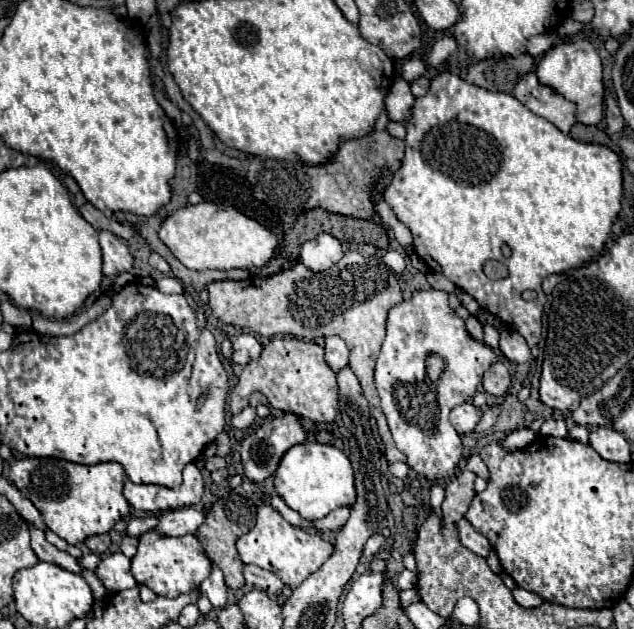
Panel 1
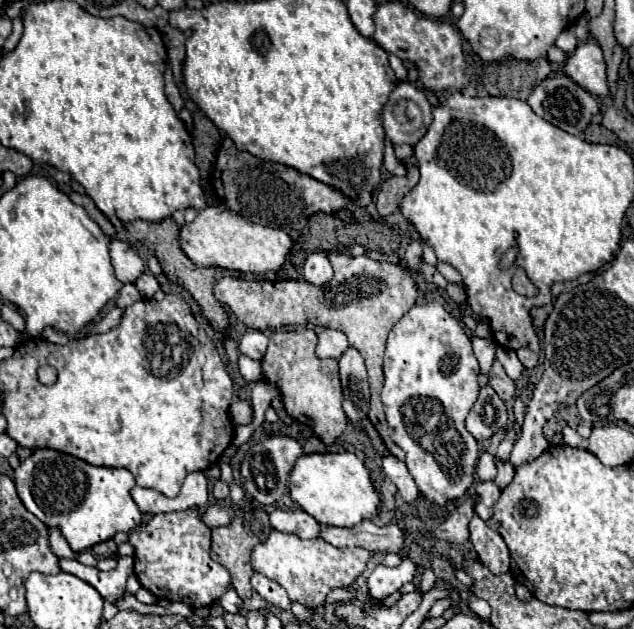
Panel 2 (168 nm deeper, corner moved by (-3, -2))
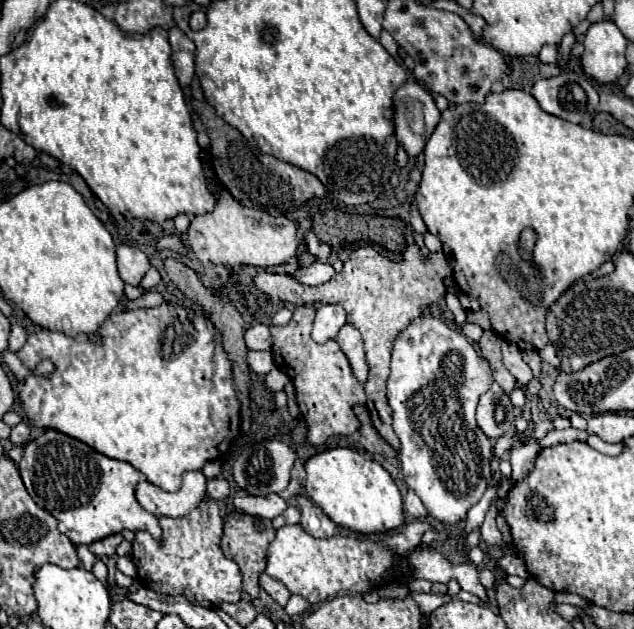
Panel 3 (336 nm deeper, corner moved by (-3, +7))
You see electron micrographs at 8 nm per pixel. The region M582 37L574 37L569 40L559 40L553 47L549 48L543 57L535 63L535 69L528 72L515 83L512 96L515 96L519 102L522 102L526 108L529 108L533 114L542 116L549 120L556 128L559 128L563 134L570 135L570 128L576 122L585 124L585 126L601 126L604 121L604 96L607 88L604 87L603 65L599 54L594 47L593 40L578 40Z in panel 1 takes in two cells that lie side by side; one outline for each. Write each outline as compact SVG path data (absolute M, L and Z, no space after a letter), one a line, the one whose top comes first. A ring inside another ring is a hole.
M574 37L569 40L559 40L553 47L549 48L543 57L537 60L535 63L535 69L533 70L538 80L542 85L551 88L557 94L565 97L565 100L569 100L572 104L575 104L575 119L585 126L601 126L604 121L604 96L607 92L607 88L604 87L603 80L603 65L599 54L594 47L593 40L587 42L587 40L578 40L582 37Z
M533 70L515 83L512 96L533 114L549 120L563 134L570 135L570 128L577 122L575 104L565 100L564 96L557 94L553 89L542 85Z

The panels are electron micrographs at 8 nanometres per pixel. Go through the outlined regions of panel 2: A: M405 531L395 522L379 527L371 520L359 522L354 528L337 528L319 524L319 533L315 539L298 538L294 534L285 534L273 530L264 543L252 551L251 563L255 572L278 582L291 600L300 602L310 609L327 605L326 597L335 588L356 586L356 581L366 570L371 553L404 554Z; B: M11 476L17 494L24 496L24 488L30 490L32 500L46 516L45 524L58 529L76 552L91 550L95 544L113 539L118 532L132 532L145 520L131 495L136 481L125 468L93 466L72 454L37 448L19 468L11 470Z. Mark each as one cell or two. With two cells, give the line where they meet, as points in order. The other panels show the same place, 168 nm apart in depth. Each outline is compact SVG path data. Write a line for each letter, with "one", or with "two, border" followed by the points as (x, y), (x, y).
A: two, border (316, 538), (323, 539), (337, 547), (360, 546), (365, 547), (371, 552)
B: one

